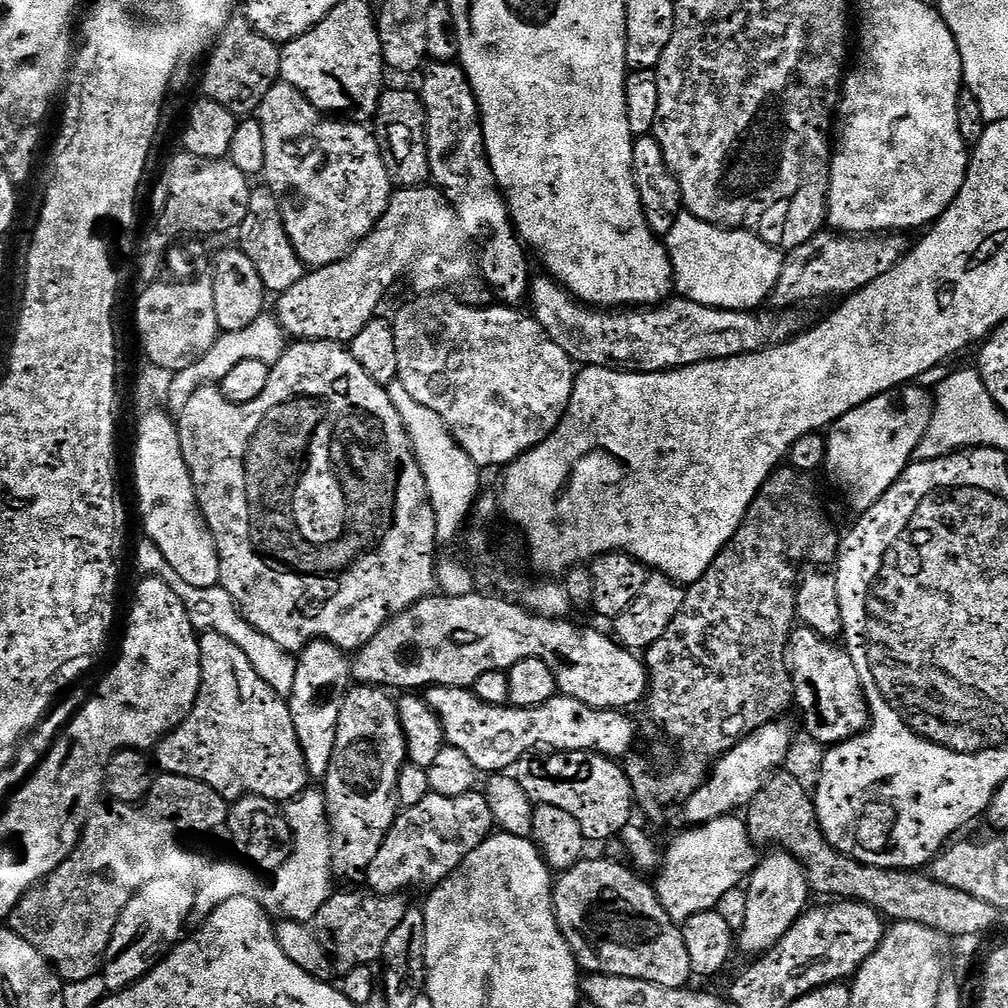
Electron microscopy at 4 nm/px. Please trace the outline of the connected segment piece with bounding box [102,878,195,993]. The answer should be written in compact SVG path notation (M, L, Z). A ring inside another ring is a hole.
M158 878L142 886L122 910L104 955L102 977L109 993L121 992L155 968L182 939L195 891L191 883L174 878Z

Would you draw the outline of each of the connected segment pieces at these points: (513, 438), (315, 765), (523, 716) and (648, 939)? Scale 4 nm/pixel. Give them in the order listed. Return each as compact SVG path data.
M443 292L420 294L412 299L416 300L402 305L392 320L394 347L398 350L398 383L406 386L406 394L410 394L410 398L416 399L417 402L422 402L422 406L434 410L434 414L438 414L438 418L442 418L442 422L446 422L450 434L456 439L456 444L462 446L462 450L466 450L466 454L470 454L472 461L484 470L494 467L495 464L507 465L517 456L521 456L523 452L528 452L534 445L546 439L548 433L559 424L560 417L564 415L564 410L568 407L568 398L572 395L574 361L566 354L566 350L562 350L562 346L558 346L558 342L554 342L548 337L544 327L527 311L509 311L512 313L508 316L508 344L500 344L499 310L501 311L501 309L499 307L471 308L457 302L455 296Z
M312 640L297 655L293 690L288 697L295 733L306 758L308 775L322 780L330 766L333 754L338 714L341 702L351 681L351 661L340 649L328 640Z
M437 684L426 692L429 706L438 714L445 741L451 747L462 750L470 762L474 762L477 773L500 774L511 769L522 756L529 755L539 744L549 744L549 749L557 752L600 752L604 756L623 758L633 751L636 728L632 720L620 710L591 708L574 698L557 694L533 708L517 708L503 704L487 704L476 696L472 688L454 688L450 684Z
M585 858L570 871L561 873L553 887L553 908L560 933L566 938L577 965L585 973L638 978L666 989L685 988L694 973L690 966L684 931L669 916L655 889L638 878L640 876L633 869L630 870L610 860Z

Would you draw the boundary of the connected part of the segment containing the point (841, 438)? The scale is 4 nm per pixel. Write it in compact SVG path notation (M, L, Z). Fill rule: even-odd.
M901 386L890 392L883 392L862 406L852 408L844 417L827 429L828 449L824 455L827 471L832 471L836 475L837 482L848 491L848 496L852 499L852 504L856 510L868 508L904 473L919 447L920 440L924 437L932 417L934 400L929 389L927 392L924 388L912 387L916 386Z

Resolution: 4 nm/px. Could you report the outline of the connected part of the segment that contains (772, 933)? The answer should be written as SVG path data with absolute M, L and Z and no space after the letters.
M772 850L768 857L761 859L747 877L748 893L744 896L744 925L738 928L739 951L749 952L749 957L756 958L770 951L790 930L790 926L809 907L810 889L804 868L791 854L783 850Z

